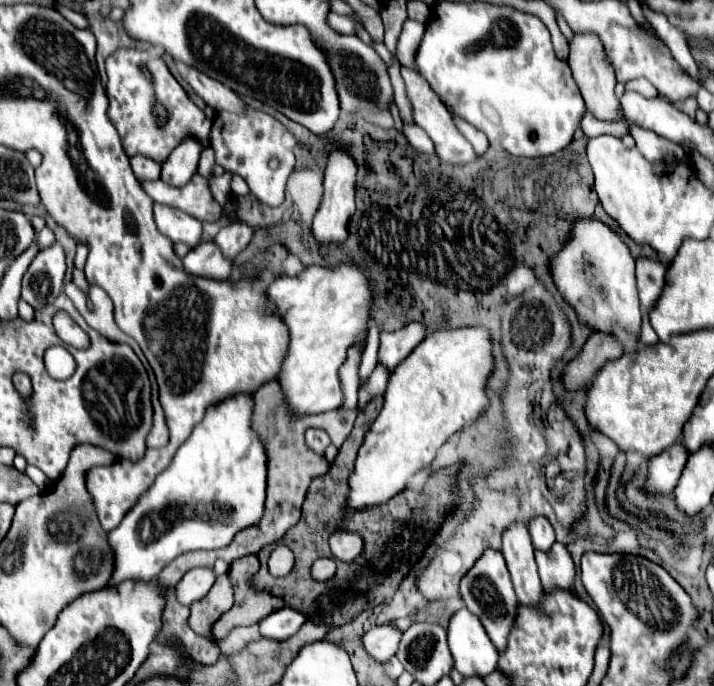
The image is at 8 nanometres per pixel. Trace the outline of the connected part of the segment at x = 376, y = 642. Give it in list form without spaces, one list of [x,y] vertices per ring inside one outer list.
[[[380,625],[380,627],[374,627],[370,631],[366,631],[360,639],[362,643],[362,649],[378,663],[382,661],[388,661],[394,653],[396,653],[396,645],[400,641],[400,635],[402,631],[390,627],[390,625]]]

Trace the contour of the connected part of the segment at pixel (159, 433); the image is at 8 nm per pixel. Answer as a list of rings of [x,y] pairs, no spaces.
[[[154,401],[154,425],[152,425],[152,431],[148,433],[148,441],[146,445],[148,447],[158,447],[158,445],[164,445],[168,441],[168,431],[166,431],[166,423],[164,423],[164,413],[162,413],[162,407],[158,405],[158,401]]]

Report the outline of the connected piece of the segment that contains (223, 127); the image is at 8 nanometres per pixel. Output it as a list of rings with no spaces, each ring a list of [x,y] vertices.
[[[248,107],[246,115],[234,113],[218,113],[210,131],[210,145],[216,151],[216,163],[226,171],[240,175],[250,191],[270,207],[278,207],[284,203],[286,181],[294,169],[296,157],[294,151],[284,145],[284,125],[274,117]]]

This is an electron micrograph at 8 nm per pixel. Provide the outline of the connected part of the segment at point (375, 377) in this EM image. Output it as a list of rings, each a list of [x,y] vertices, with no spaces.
[[[376,367],[372,371],[372,375],[368,377],[366,385],[360,389],[360,399],[358,399],[358,411],[362,411],[374,397],[380,397],[386,389],[386,383],[388,383],[388,373],[384,367]]]

